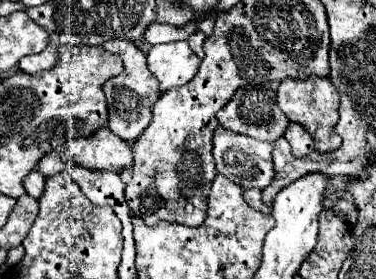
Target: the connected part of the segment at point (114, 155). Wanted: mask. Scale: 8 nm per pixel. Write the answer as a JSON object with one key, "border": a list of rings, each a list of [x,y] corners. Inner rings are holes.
{"border":[[[101,127],[101,131],[93,133],[87,139],[73,139],[67,143],[67,155],[75,163],[91,171],[115,171],[121,173],[127,169],[131,159],[131,147],[121,137],[113,135],[109,127]]]}

